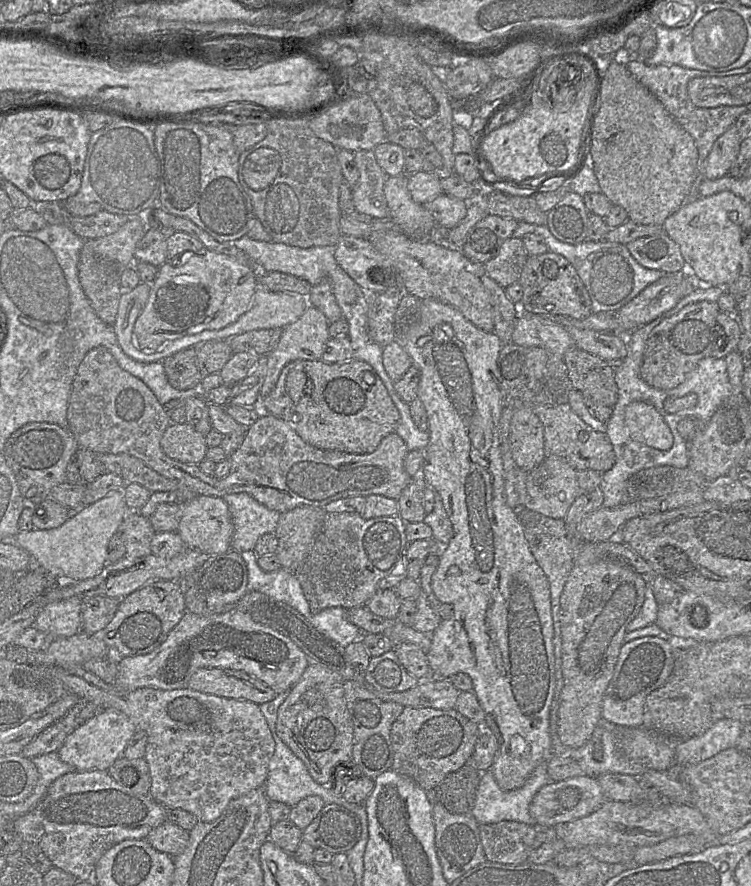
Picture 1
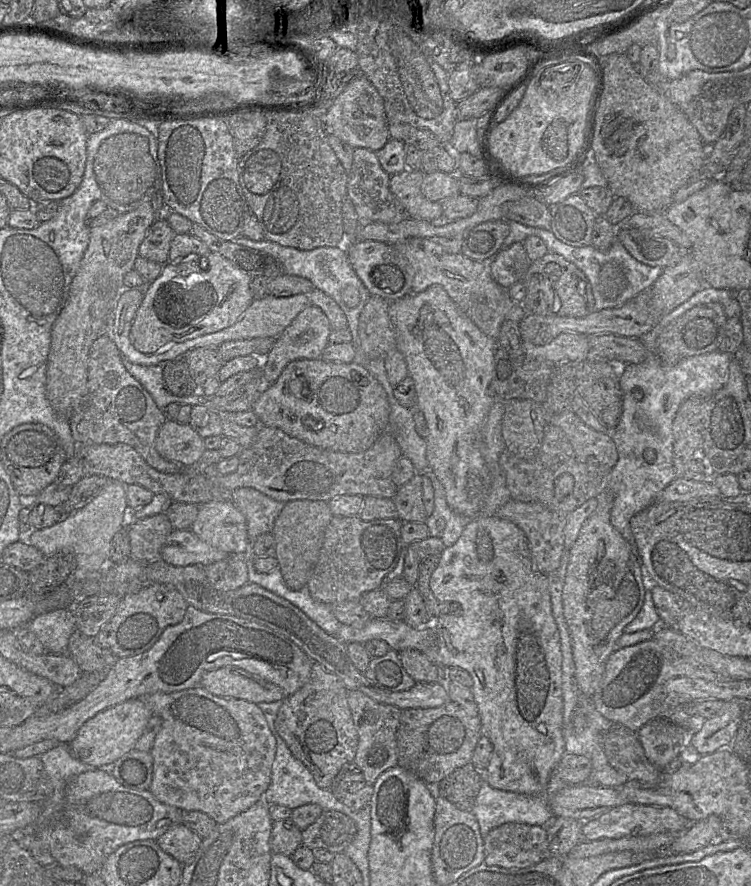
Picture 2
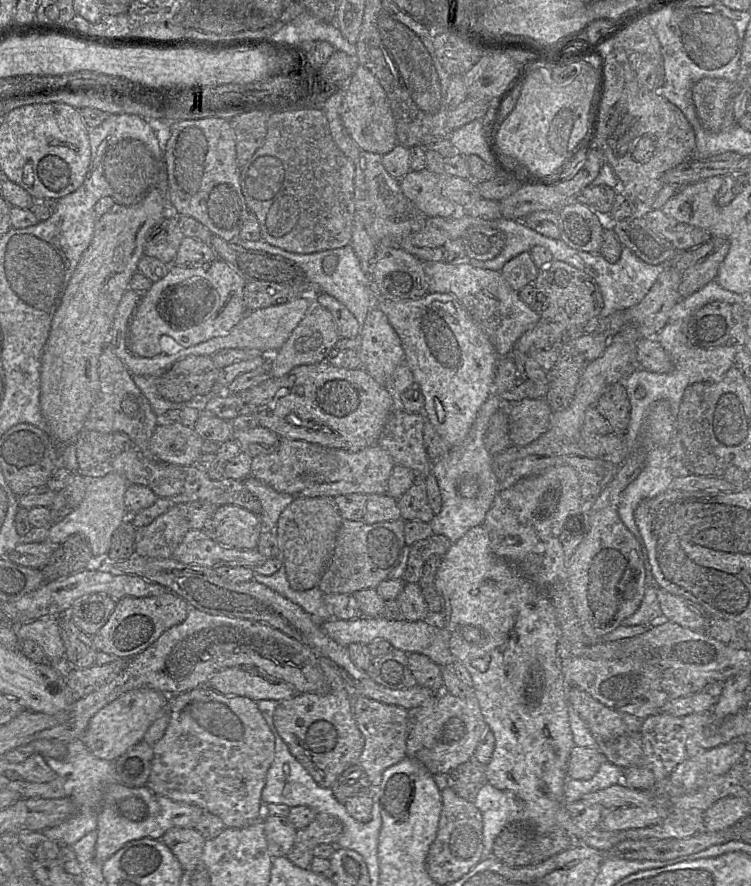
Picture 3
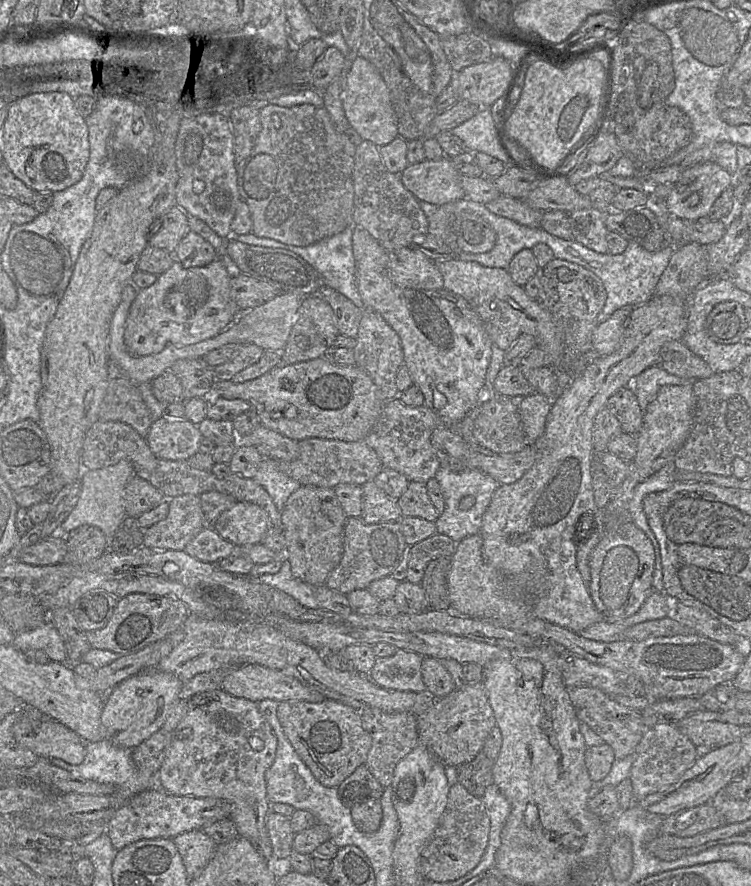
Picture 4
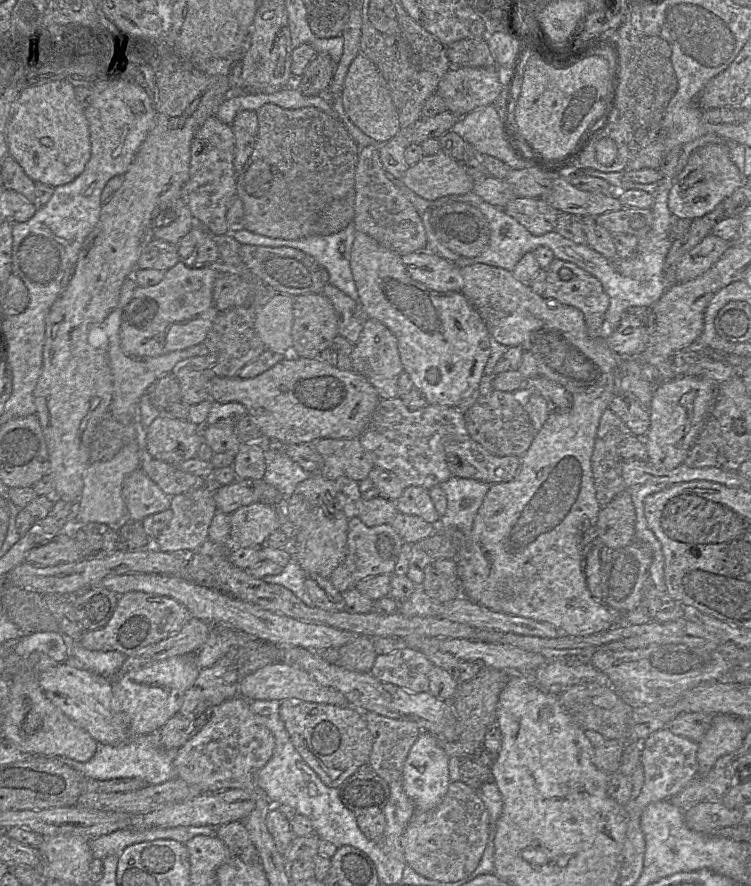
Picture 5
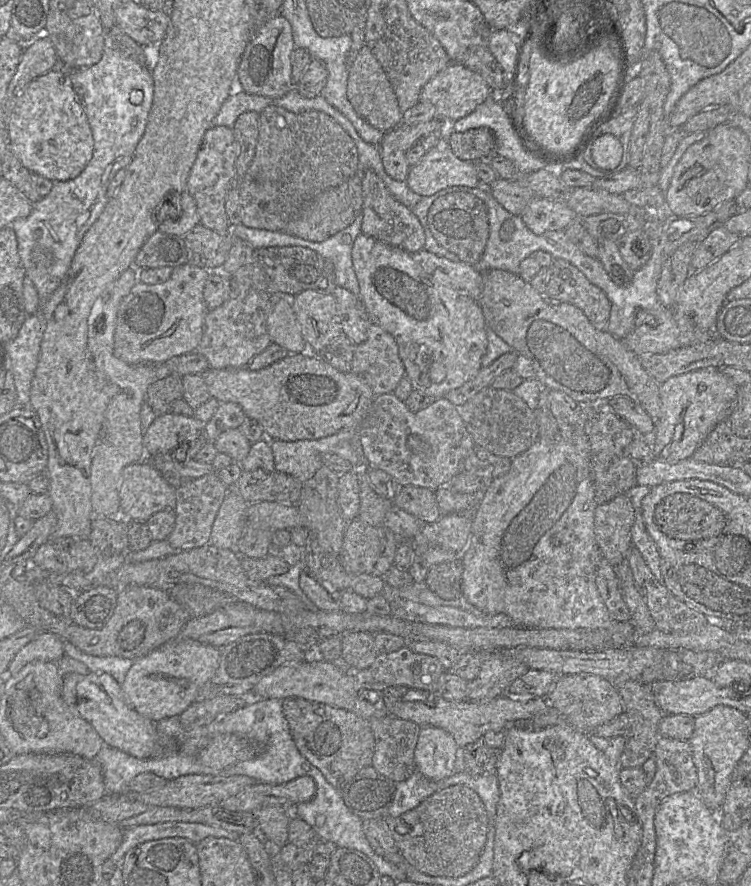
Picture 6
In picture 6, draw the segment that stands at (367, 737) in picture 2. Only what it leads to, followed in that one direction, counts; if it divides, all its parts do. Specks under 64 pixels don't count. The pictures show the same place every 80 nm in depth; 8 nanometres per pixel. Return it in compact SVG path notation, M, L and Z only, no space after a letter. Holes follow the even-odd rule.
M391 715L373 717L368 722L374 735L371 765L394 782L410 777L416 770L414 751L421 727Z

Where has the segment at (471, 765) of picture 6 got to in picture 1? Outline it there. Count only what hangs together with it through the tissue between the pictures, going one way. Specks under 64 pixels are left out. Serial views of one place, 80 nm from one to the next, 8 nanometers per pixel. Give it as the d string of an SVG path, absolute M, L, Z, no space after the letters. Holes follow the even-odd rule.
M471 765L447 775L434 789L436 802L453 814L471 812L482 772Z

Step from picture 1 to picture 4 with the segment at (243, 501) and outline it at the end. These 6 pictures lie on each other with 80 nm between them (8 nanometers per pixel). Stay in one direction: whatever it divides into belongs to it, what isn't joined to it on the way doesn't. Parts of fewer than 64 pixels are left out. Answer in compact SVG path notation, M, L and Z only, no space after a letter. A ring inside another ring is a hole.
M264 458L253 477L272 498L277 510L281 512L288 498L301 484L284 473L280 468L280 461Z

